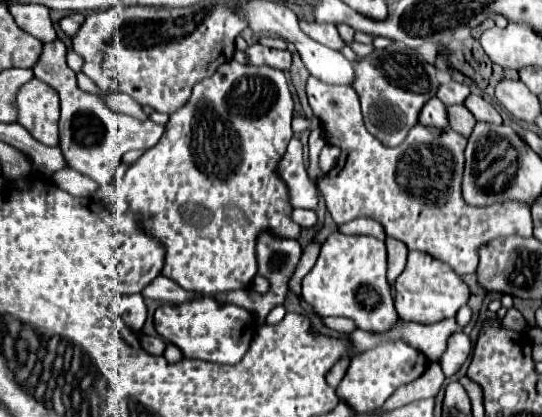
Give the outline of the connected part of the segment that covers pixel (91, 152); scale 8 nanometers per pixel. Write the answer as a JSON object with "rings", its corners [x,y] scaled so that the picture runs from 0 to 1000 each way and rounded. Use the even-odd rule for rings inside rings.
{"rings":[[[101,96],[94,106],[79,110],[79,129],[72,134],[68,153],[61,158],[61,173],[72,192],[90,201],[113,235],[113,283],[109,283],[109,355],[116,365],[116,379],[127,403],[149,412],[153,422],[164,422],[175,432],[183,446],[175,465],[164,475],[179,484],[185,496],[207,504],[194,511],[201,523],[216,523],[220,537],[220,513],[240,513],[236,506],[234,470],[238,465],[238,441],[231,432],[231,453],[208,453],[208,417],[223,393],[223,379],[238,360],[275,360],[286,350],[301,321],[301,302],[268,288],[256,293],[253,283],[238,273],[216,273],[208,269],[197,249],[183,240],[183,230],[161,225],[142,206],[135,168],[127,168],[120,149],[120,106],[113,96]],[[186,475],[201,475],[201,489],[186,484]]]}

